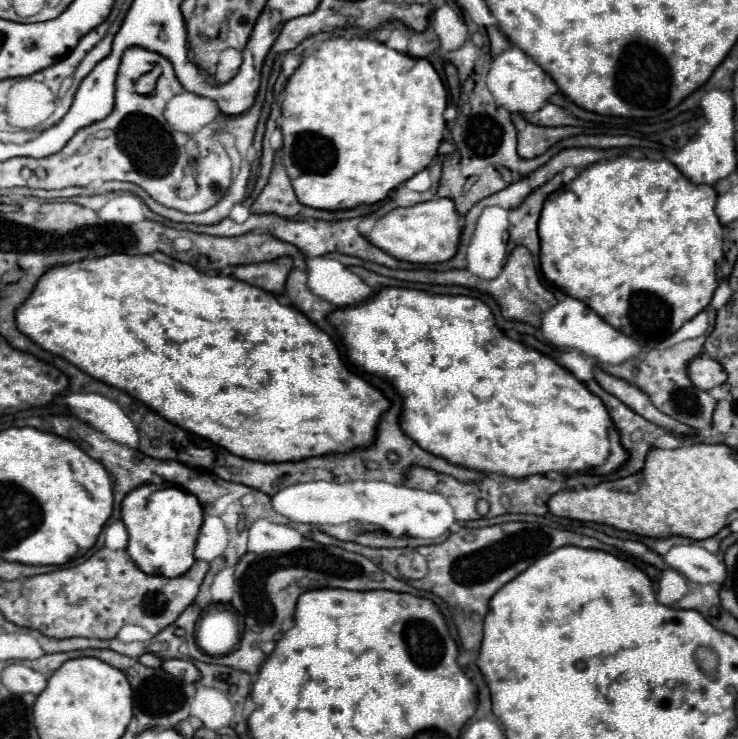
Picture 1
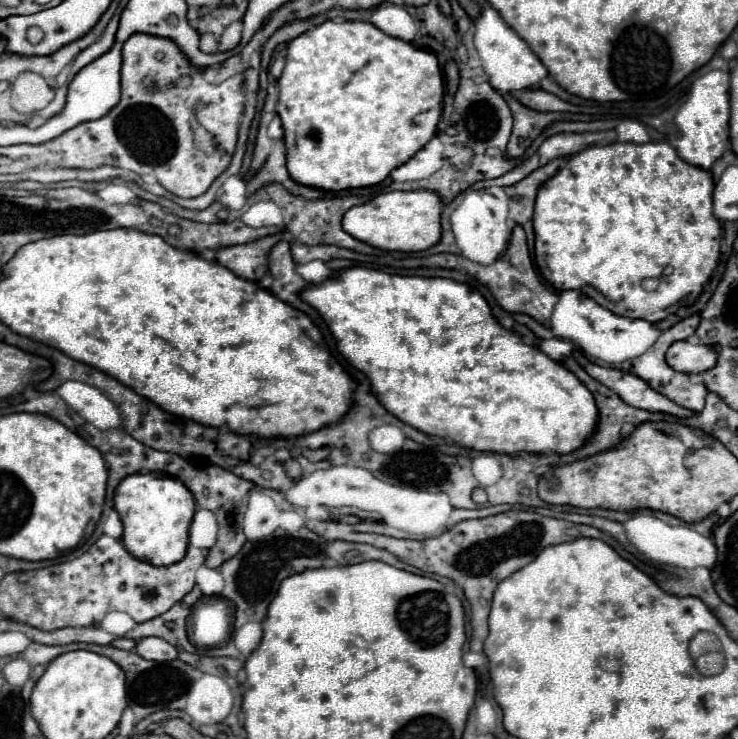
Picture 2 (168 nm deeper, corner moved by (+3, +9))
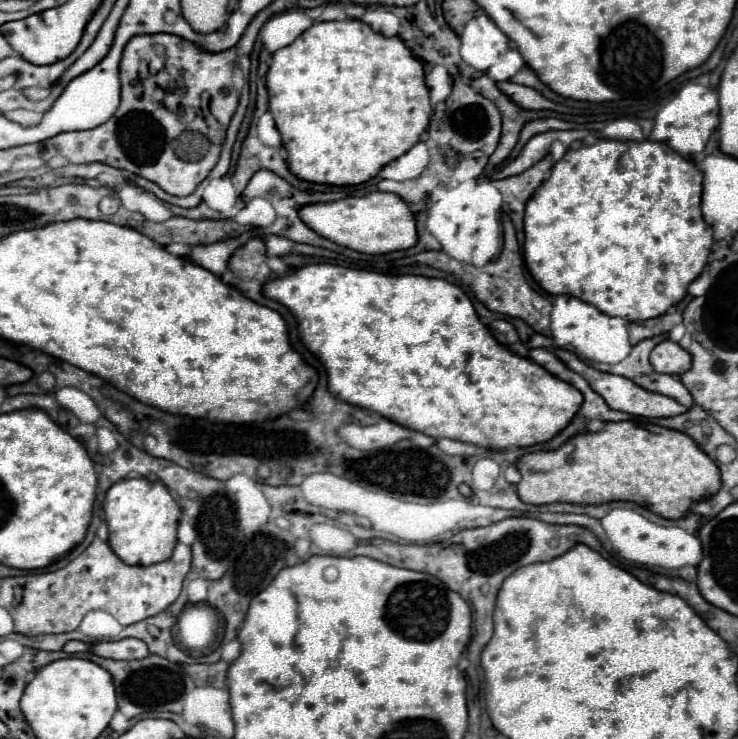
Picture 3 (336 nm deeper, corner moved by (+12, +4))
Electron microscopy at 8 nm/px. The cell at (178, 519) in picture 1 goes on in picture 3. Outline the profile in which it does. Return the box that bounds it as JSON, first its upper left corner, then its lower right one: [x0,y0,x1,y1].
[104,478,182,566]

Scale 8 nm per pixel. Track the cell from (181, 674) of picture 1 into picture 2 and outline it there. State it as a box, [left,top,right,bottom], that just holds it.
[137,637,177,661]

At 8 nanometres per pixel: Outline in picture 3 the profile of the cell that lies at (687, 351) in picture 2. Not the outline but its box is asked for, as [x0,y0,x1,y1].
[650,340,692,376]

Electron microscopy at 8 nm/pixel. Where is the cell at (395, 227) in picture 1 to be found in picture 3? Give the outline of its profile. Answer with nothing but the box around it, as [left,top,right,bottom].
[298,192,416,254]

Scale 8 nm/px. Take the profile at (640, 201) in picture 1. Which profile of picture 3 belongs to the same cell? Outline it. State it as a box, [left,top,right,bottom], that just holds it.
[524,140,712,322]

